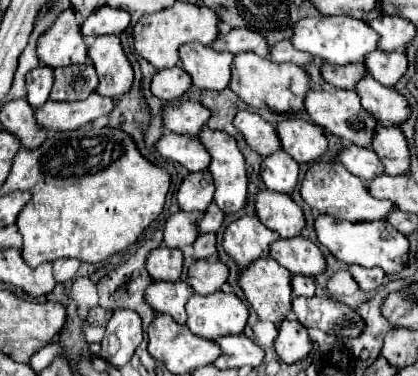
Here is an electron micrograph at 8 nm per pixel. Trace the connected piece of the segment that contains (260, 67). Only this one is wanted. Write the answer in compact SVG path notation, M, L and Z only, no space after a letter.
M237 54L233 62L233 78L229 88L253 108L267 108L277 114L295 114L305 108L305 96L313 90L311 76L305 68L297 64L275 64L269 58L259 58L257 54Z

